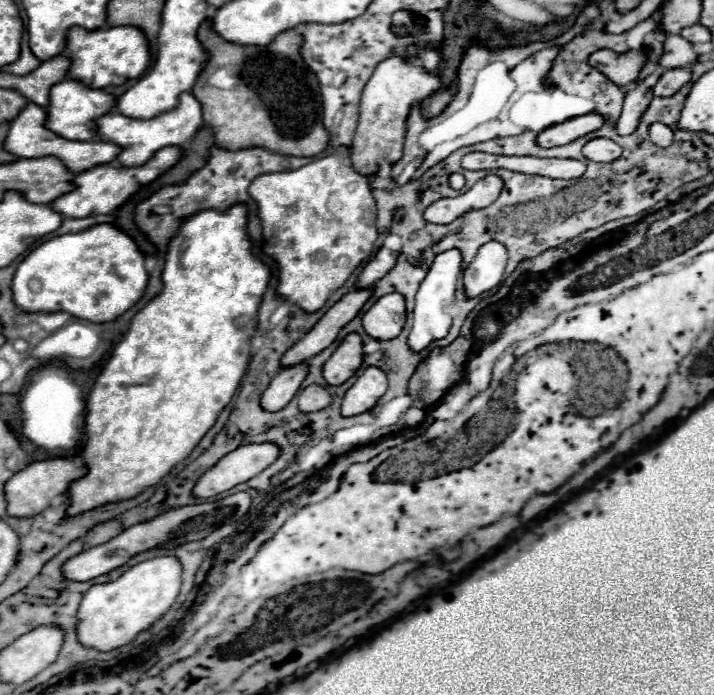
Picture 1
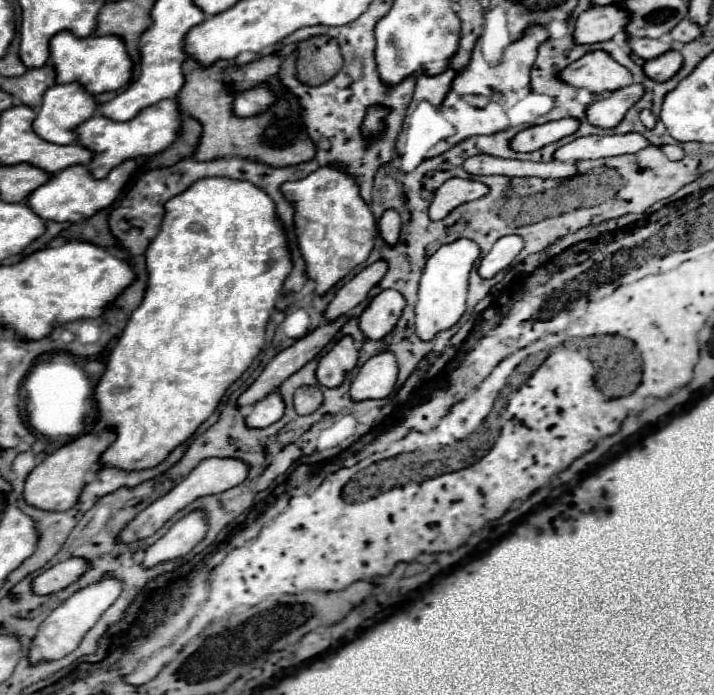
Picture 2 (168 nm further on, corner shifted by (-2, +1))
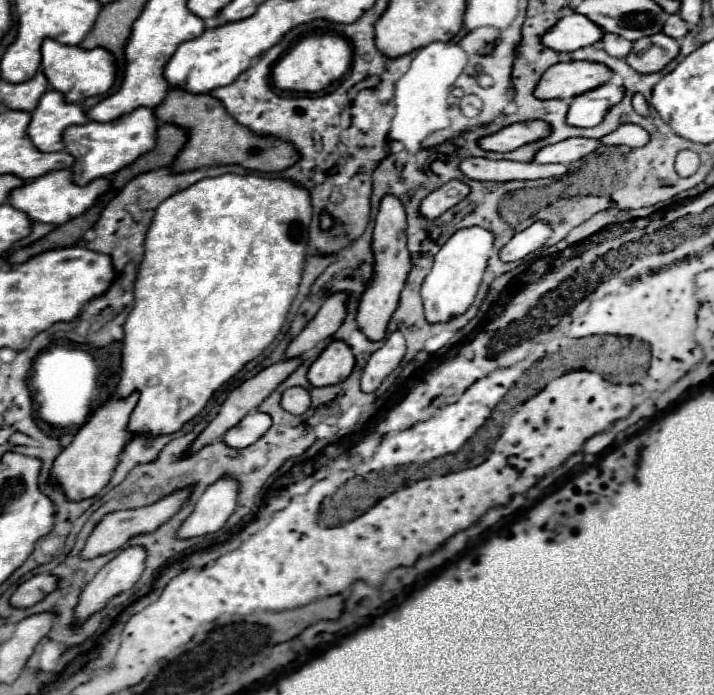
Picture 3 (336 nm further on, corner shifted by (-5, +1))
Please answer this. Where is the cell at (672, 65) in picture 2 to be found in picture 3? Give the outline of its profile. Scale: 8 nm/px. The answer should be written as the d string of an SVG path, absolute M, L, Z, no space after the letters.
M663 32L645 36L633 42L631 52L625 56L625 62L641 74L657 72L665 68L679 54L679 44L675 38L669 38Z

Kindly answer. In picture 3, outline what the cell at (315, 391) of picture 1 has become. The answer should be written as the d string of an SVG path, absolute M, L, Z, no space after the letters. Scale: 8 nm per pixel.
M287 388L281 394L281 408L289 414L303 414L309 408L309 392L305 388Z

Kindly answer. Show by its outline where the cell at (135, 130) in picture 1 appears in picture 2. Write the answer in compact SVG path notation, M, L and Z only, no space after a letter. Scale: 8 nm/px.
M162 100L162 102L142 110L136 118L132 118L128 122L114 122L102 114L96 114L90 120L86 120L82 126L78 126L78 136L80 136L82 146L96 152L94 154L96 158L92 158L92 162L88 164L92 176L106 178L110 174L110 170L114 170L116 166L120 166L126 160L140 158L140 156L152 156L152 154L166 150L178 138L180 128L182 128L182 112L180 112L178 102Z

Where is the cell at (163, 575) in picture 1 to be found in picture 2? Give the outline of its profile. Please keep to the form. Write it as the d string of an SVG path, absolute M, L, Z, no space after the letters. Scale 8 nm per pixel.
M192 512L184 516L156 544L146 550L144 568L154 568L158 564L182 558L204 538L206 530L208 526L204 520L204 512Z

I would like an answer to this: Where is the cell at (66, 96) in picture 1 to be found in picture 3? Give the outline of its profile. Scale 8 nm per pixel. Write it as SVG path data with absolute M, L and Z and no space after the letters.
M47 90L39 106L31 112L29 138L33 146L41 152L61 152L61 134L73 124L85 124L87 114L79 104L67 104L57 90Z

